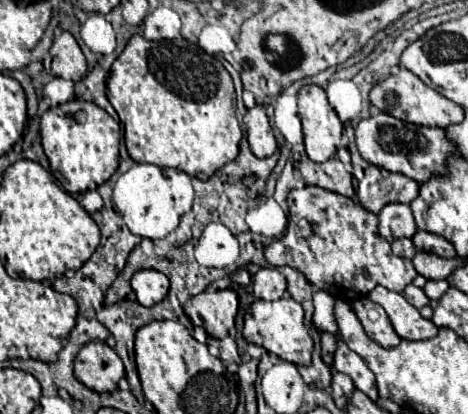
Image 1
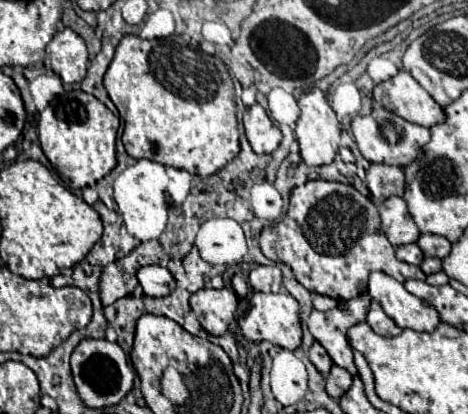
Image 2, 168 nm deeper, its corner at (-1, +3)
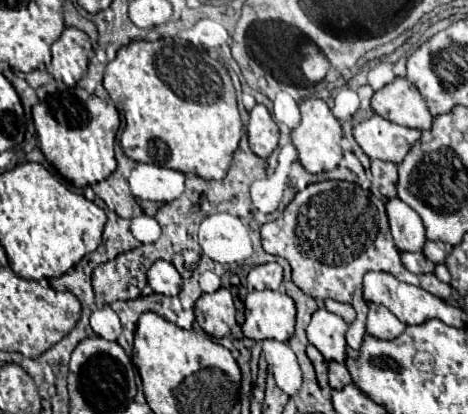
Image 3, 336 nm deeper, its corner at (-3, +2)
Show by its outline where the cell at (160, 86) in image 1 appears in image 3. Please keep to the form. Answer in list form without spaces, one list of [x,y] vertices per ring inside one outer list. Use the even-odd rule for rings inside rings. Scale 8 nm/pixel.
[[[169,36],[155,42],[133,40],[127,48],[117,52],[113,62],[107,64],[103,84],[117,110],[125,114],[125,130],[120,137],[125,156],[135,162],[149,162],[183,174],[197,174],[207,180],[221,180],[229,172],[233,152],[241,140],[243,124],[229,72],[223,64],[209,58],[205,50],[195,48],[183,38]]]

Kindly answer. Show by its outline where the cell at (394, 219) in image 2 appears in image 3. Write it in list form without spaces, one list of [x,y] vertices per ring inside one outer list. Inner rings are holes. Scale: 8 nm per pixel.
[[[389,198],[387,216],[389,216],[395,246],[401,252],[421,252],[427,238],[425,238],[425,228],[423,228],[423,222],[419,220],[419,214],[407,204],[403,204],[403,200]]]

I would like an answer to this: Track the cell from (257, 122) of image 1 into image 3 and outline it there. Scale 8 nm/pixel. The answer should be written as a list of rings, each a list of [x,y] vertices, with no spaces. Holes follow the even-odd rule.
[[[257,104],[249,112],[249,122],[247,122],[247,136],[249,136],[249,146],[259,158],[267,158],[275,148],[279,140],[279,128],[273,122],[269,110],[263,104]]]

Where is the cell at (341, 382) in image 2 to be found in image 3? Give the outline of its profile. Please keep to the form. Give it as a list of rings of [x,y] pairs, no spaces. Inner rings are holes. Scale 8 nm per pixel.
[[[329,362],[329,386],[339,390],[347,384],[351,384],[351,374],[347,372],[347,366],[341,362]]]

